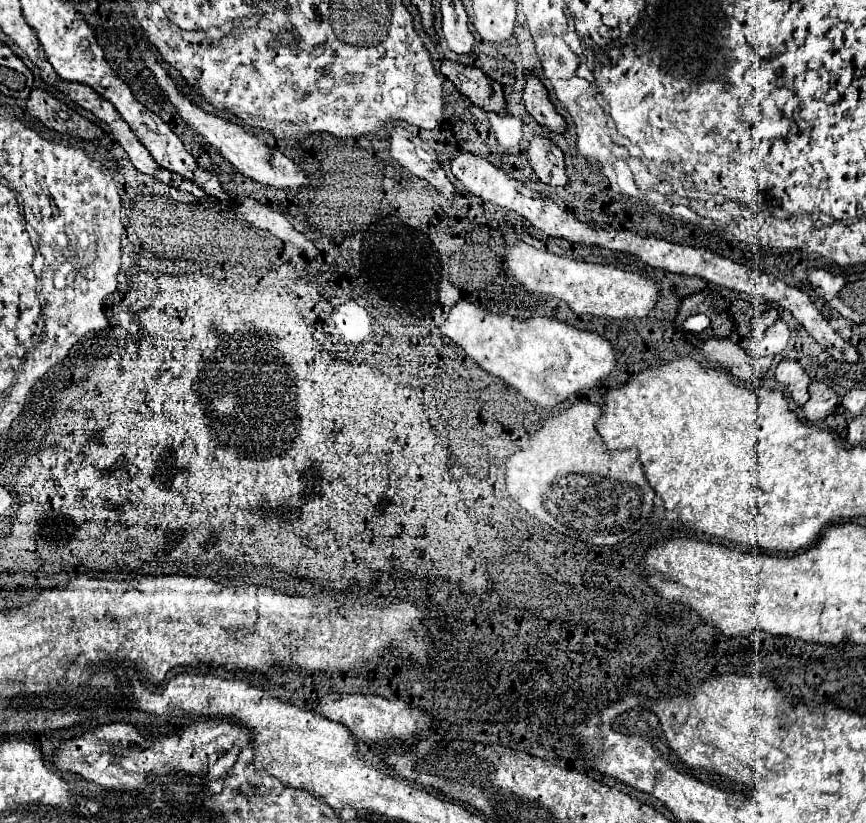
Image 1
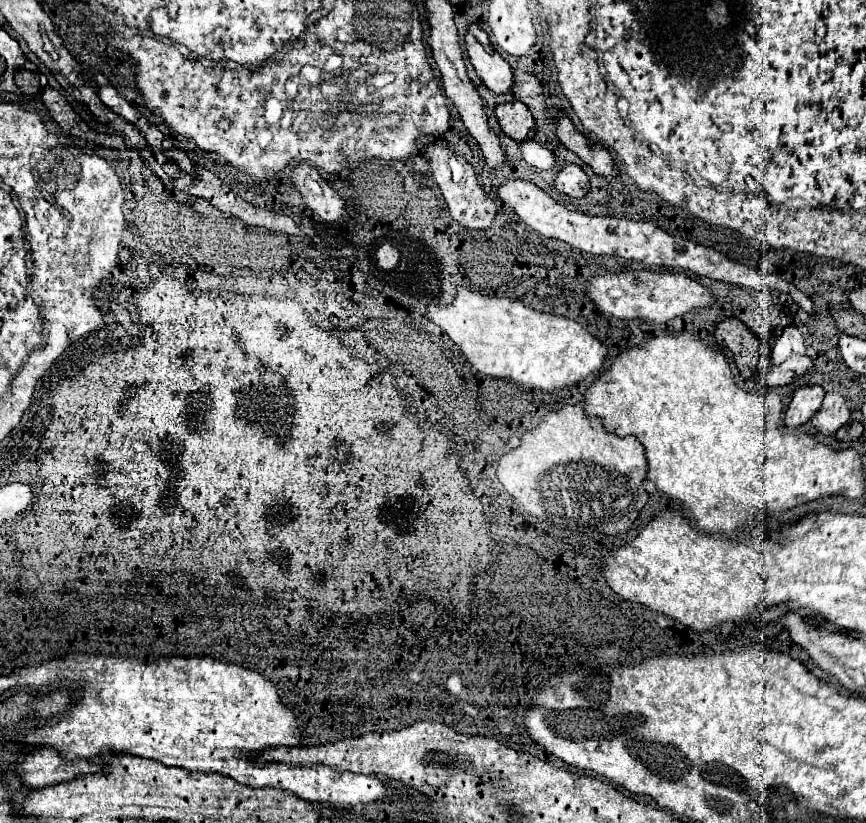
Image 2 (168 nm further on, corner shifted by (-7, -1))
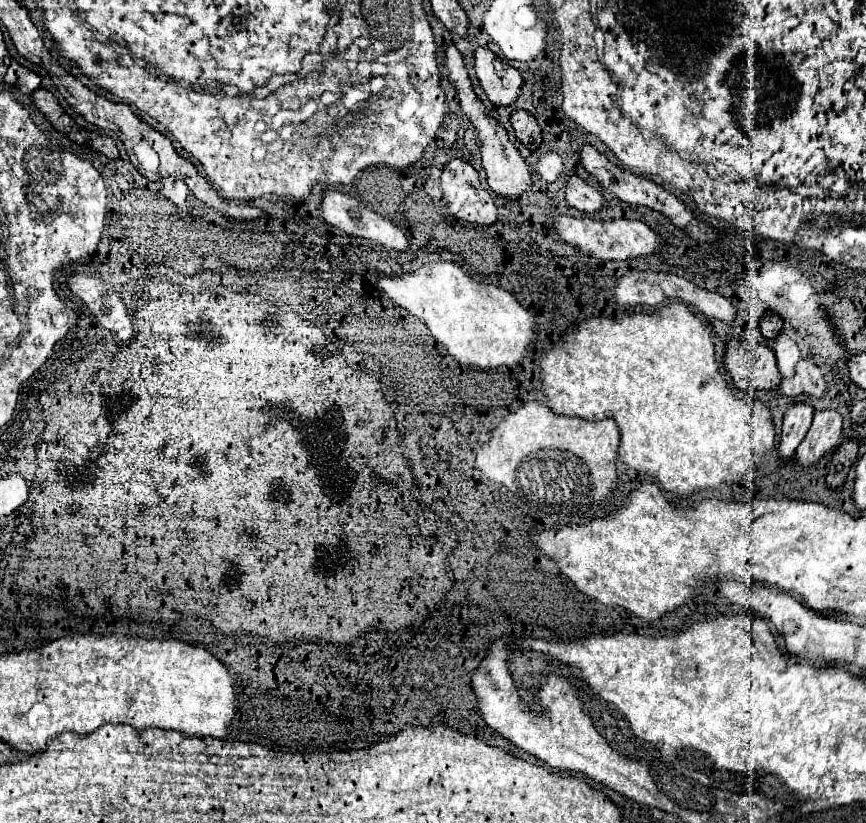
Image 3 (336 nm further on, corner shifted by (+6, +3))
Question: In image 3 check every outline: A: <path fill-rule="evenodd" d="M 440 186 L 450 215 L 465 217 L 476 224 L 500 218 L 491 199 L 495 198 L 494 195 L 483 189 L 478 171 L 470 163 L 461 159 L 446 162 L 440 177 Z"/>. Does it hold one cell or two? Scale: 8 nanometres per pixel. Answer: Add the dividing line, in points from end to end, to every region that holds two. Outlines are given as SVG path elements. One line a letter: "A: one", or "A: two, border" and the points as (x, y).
A: one

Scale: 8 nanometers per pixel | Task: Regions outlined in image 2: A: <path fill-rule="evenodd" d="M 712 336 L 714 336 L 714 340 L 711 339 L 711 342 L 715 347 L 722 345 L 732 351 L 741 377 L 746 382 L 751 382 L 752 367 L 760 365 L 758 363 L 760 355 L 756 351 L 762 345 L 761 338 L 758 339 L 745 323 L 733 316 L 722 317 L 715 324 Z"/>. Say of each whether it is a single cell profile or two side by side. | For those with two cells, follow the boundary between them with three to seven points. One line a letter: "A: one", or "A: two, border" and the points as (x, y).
A: one

